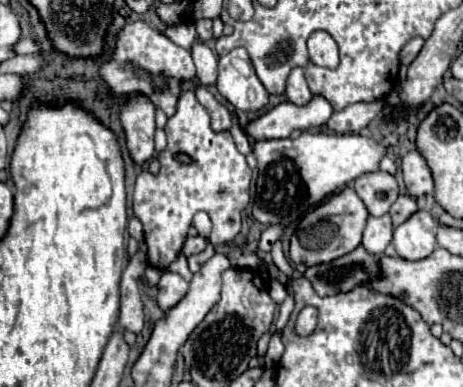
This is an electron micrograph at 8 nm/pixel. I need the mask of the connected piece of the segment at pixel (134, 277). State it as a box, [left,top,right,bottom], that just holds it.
[118,239,148,333]

